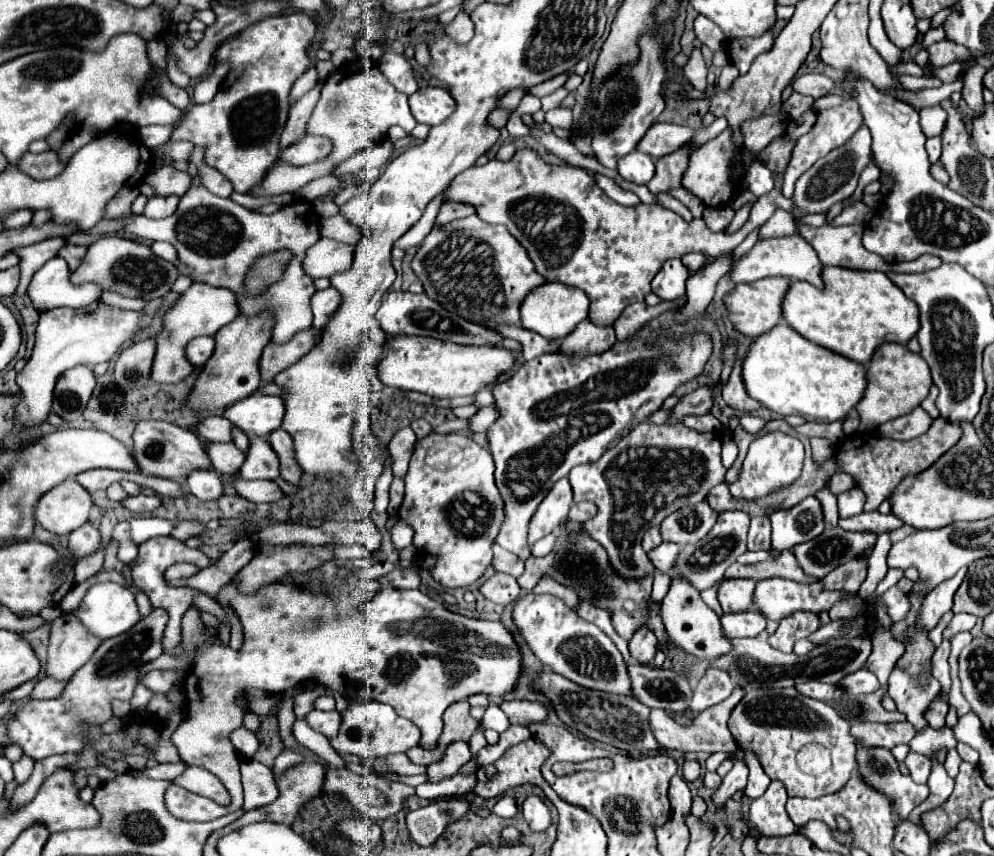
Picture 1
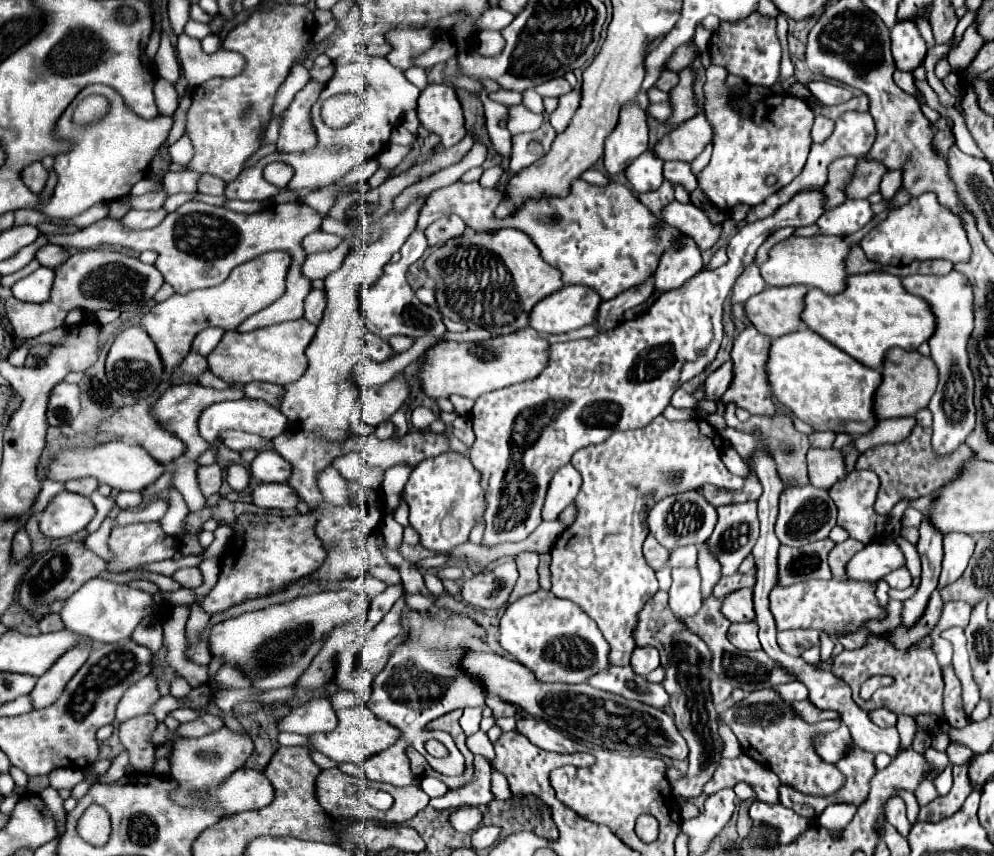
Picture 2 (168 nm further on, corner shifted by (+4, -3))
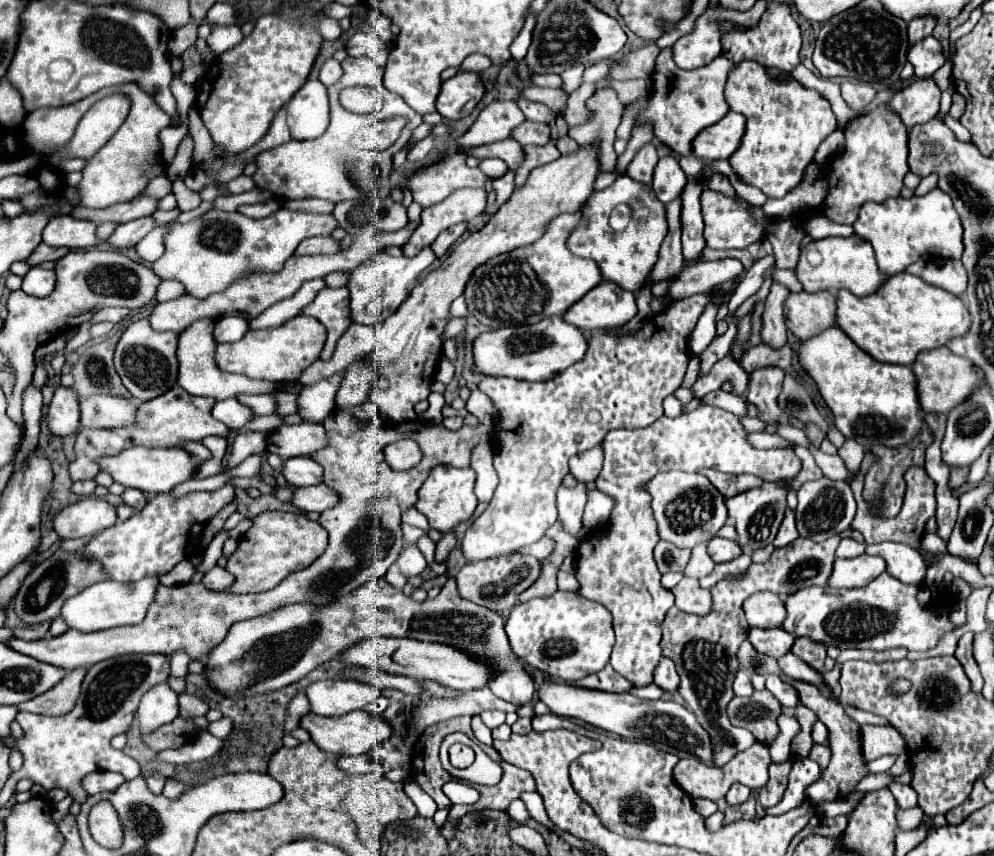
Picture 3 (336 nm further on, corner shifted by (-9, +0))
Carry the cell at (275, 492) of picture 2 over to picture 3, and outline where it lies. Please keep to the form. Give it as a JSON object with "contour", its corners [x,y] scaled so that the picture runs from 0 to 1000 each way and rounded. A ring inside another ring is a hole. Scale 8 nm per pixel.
{"contour":[[[314,567],[314,569],[298,569],[294,576],[294,590],[302,592],[304,597],[320,597],[324,599],[326,595],[332,595],[338,590],[340,578],[332,569],[324,567]]]}

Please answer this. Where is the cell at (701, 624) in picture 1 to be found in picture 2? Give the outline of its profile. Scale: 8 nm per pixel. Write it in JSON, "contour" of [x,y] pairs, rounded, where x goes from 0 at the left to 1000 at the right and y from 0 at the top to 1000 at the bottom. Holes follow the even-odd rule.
{"contour":[[[677,664],[677,685],[673,689],[673,708],[679,720],[689,722],[705,710],[705,673],[701,664]]]}

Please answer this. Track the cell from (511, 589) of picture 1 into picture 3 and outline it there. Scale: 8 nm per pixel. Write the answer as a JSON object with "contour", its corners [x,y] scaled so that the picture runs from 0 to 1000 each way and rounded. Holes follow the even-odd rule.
{"contour":[[[507,648],[497,653],[487,653],[479,658],[471,658],[459,674],[461,690],[467,700],[485,707],[493,714],[513,714],[521,704],[521,695],[529,690],[543,669],[543,655],[533,648]]]}

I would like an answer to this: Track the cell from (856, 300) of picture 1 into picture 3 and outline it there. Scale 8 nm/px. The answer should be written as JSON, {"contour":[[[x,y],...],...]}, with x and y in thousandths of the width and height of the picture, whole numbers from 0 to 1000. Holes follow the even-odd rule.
{"contour":[[[911,317],[893,324],[883,340],[871,347],[861,347],[855,340],[843,340],[843,366],[841,380],[873,415],[883,419],[885,424],[899,424],[899,426],[918,426],[922,415],[930,408],[948,405],[954,396],[970,391],[976,382],[976,366],[970,352],[950,338],[930,331],[926,324],[915,321]]]}

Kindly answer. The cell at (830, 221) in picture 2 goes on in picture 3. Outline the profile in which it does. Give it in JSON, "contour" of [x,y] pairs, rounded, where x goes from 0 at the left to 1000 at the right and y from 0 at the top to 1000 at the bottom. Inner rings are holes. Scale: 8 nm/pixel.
{"contour":[[[938,221],[930,230],[899,230],[887,237],[871,236],[865,243],[858,265],[861,275],[864,272],[865,277],[871,277],[877,284],[883,314],[889,321],[905,319],[928,300],[968,300],[968,261],[960,246],[958,232],[946,221]]]}

